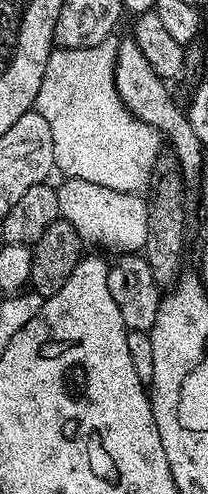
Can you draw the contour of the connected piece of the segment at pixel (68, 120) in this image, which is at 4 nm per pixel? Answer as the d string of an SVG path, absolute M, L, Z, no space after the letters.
M113 36L92 47L55 48L46 64L34 109L44 115L52 130L54 163L63 178L141 194L155 176L158 148L164 141L148 123L133 117L118 97L114 86L117 54L118 41Z

